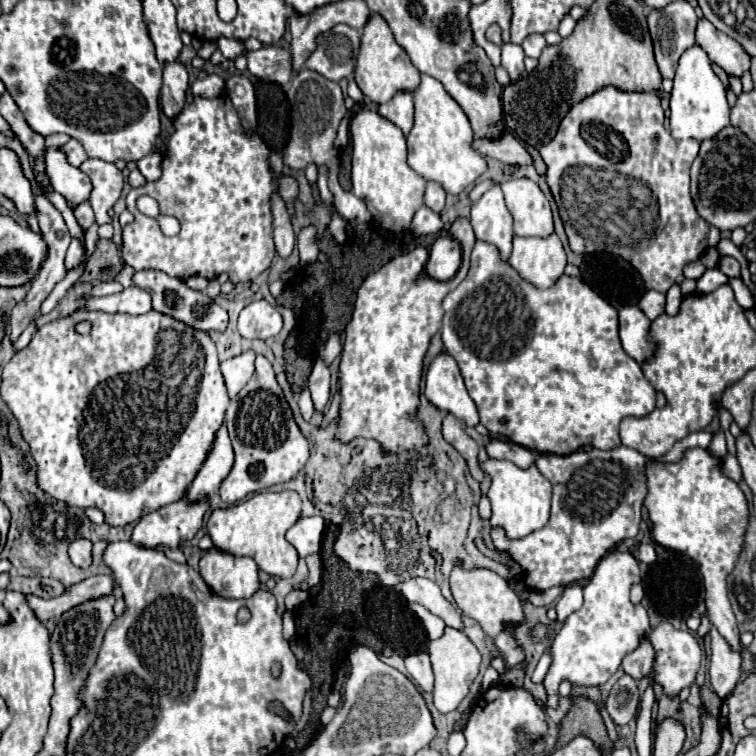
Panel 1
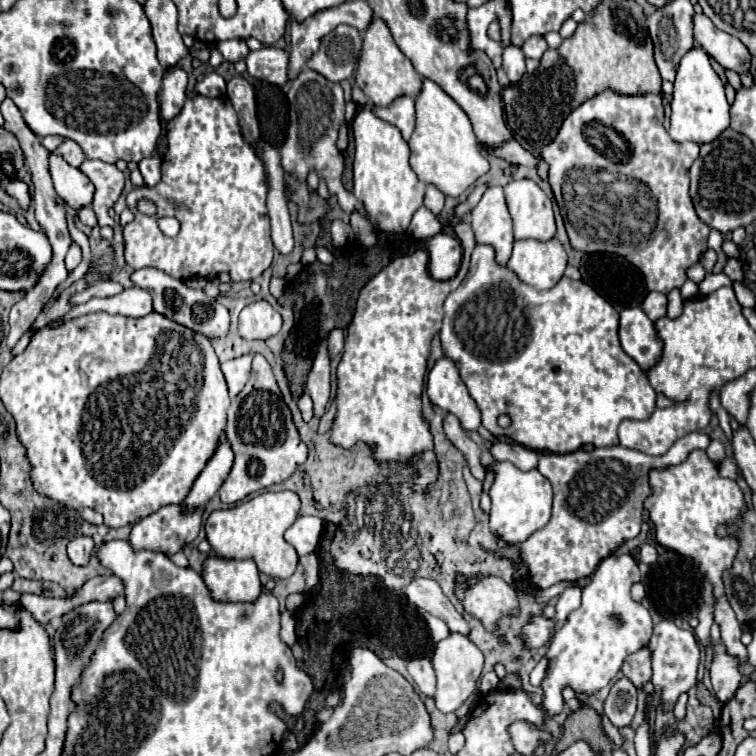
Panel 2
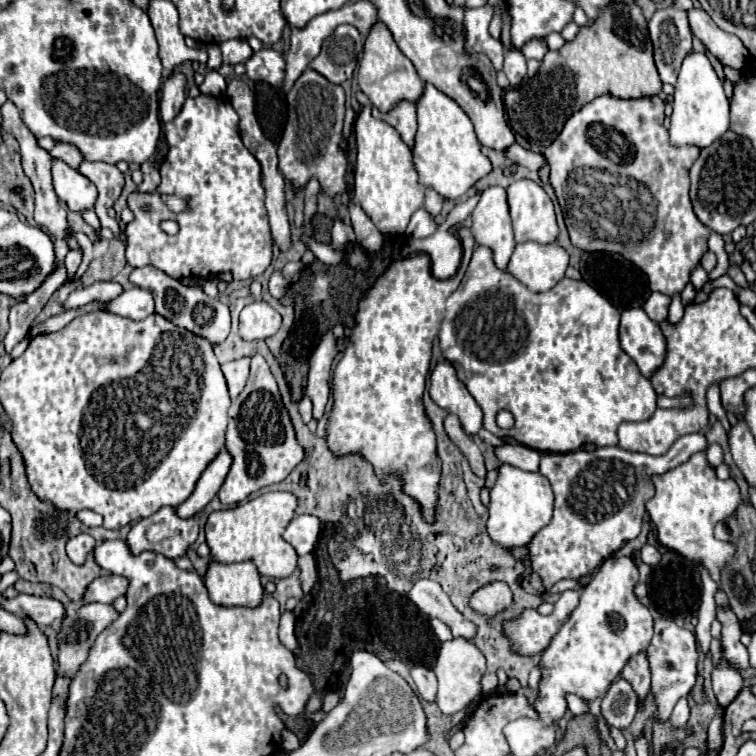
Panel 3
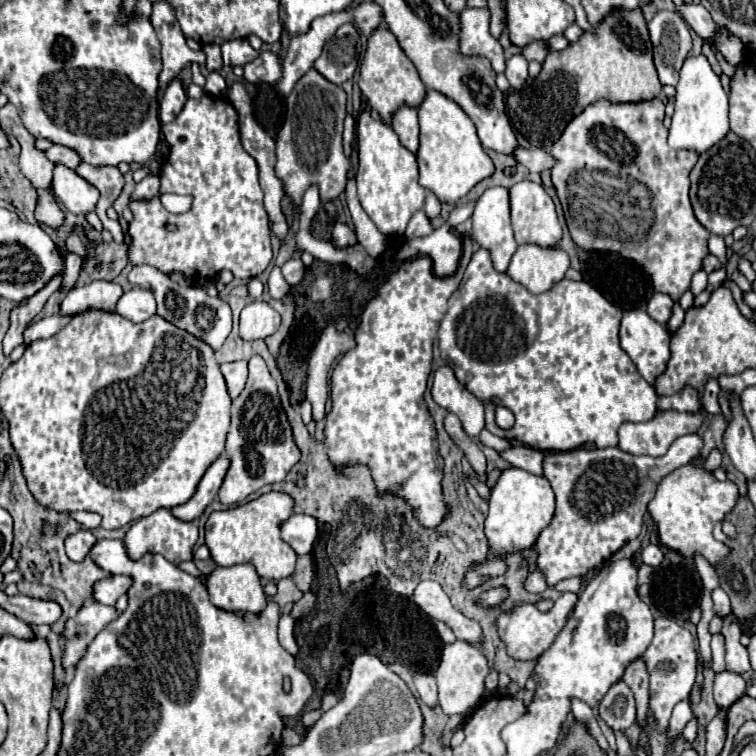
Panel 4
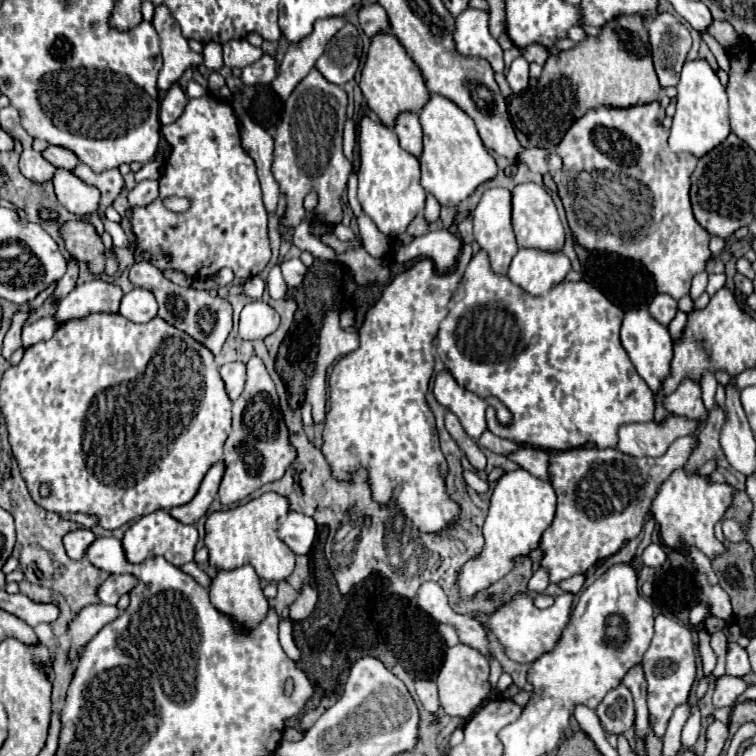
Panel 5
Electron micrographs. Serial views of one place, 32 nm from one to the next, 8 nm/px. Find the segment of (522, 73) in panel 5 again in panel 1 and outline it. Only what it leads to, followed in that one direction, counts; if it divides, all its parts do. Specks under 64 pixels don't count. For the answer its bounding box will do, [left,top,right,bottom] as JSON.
[502,44,524,80]

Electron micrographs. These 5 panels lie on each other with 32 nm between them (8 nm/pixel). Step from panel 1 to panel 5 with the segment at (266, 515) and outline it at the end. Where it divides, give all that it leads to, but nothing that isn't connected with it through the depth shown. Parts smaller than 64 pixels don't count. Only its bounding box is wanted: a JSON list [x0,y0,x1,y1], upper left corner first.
[204,492,296,582]

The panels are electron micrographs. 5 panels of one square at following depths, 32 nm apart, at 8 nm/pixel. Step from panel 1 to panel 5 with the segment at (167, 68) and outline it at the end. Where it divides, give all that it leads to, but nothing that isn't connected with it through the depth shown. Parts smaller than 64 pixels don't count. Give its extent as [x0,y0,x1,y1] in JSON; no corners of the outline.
[160,84,188,124]

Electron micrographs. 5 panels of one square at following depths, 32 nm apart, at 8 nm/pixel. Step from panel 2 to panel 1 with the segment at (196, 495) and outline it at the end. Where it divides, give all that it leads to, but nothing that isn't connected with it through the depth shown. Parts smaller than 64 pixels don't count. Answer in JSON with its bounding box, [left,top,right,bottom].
[192,424,234,496]

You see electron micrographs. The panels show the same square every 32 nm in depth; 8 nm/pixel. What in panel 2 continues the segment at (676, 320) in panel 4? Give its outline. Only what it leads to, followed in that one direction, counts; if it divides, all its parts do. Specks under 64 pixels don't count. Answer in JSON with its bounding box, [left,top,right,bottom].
[668,288,684,318]

